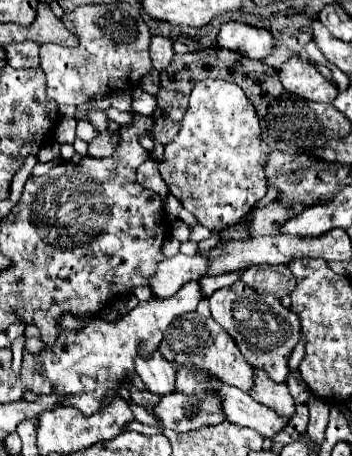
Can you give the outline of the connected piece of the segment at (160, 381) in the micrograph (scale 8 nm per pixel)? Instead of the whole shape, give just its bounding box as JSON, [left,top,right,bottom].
[135,351,175,395]

